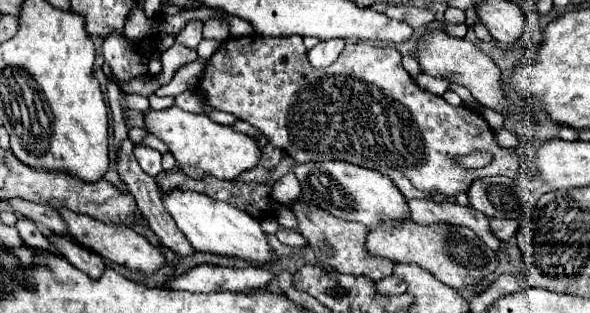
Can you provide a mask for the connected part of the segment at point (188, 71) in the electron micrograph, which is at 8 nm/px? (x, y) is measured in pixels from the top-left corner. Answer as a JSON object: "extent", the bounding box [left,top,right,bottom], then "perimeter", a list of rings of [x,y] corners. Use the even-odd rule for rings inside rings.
{"extent":[156,57,206,97],"perimeter":[[[198,57],[196,61],[192,61],[192,63],[184,65],[184,67],[180,67],[180,69],[176,69],[172,81],[170,81],[168,85],[162,85],[162,87],[156,91],[156,95],[160,95],[160,97],[164,97],[164,95],[176,97],[176,95],[184,91],[194,89],[196,83],[200,81],[200,75],[202,75],[202,71],[204,71],[204,65],[206,65],[206,61]]]}

